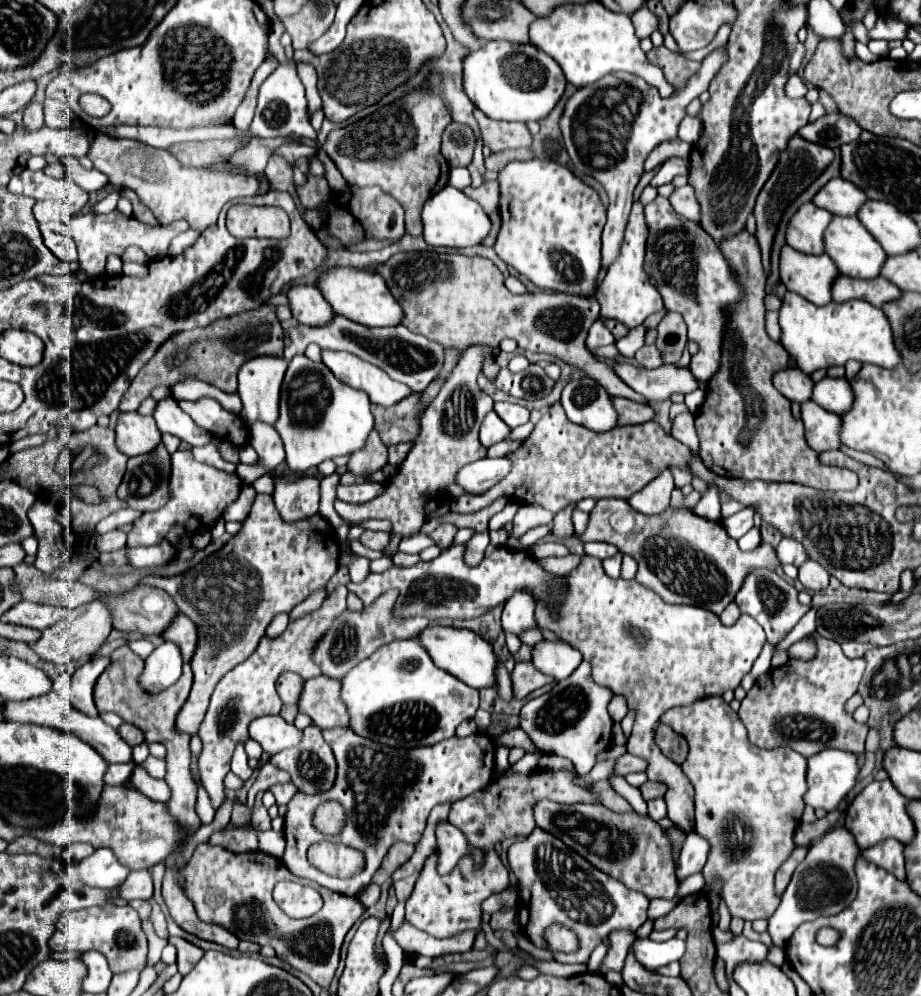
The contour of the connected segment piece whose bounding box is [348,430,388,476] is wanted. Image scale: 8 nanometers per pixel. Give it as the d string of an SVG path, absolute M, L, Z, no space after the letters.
M372 430L372 434L368 434L368 442L364 444L364 450L356 450L356 454L350 456L348 468L356 474L368 476L370 472L382 468L386 462L388 462L388 450L382 444L378 432Z

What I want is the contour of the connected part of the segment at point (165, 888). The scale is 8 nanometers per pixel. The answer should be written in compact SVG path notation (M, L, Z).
M166 870L164 882L162 882L162 896L164 896L164 902L166 902L168 912L174 918L174 922L182 930L186 930L202 940L210 940L224 948L234 950L238 946L238 938L234 934L230 934L226 928L220 928L216 924L206 924L206 922L198 920L192 902L186 898L186 894L182 892L182 888L178 886L178 882L174 878L178 872L180 870Z

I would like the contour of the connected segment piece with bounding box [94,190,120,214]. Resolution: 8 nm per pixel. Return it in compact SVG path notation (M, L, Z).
M116 190L116 192L110 192L104 200L100 200L100 202L94 206L94 212L96 212L96 214L106 214L106 212L112 212L112 210L116 208L118 200L120 200L120 192L118 192L118 190Z

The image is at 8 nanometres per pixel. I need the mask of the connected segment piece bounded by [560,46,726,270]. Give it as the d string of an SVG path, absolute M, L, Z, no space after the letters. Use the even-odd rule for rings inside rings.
M726 46L712 50L704 60L700 70L688 80L688 86L676 90L670 98L660 98L658 90L646 84L642 78L632 74L610 74L602 80L578 88L564 106L560 116L560 130L564 136L566 150L574 166L592 178L596 178L610 196L608 222L602 234L602 268L608 266L620 254L620 242L624 240L624 230L628 224L628 214L632 208L632 192L640 182L644 172L646 156L664 140L672 140L678 134L678 124L686 116L686 106L708 90L710 80L726 62ZM638 98L638 106L630 106L628 100Z

